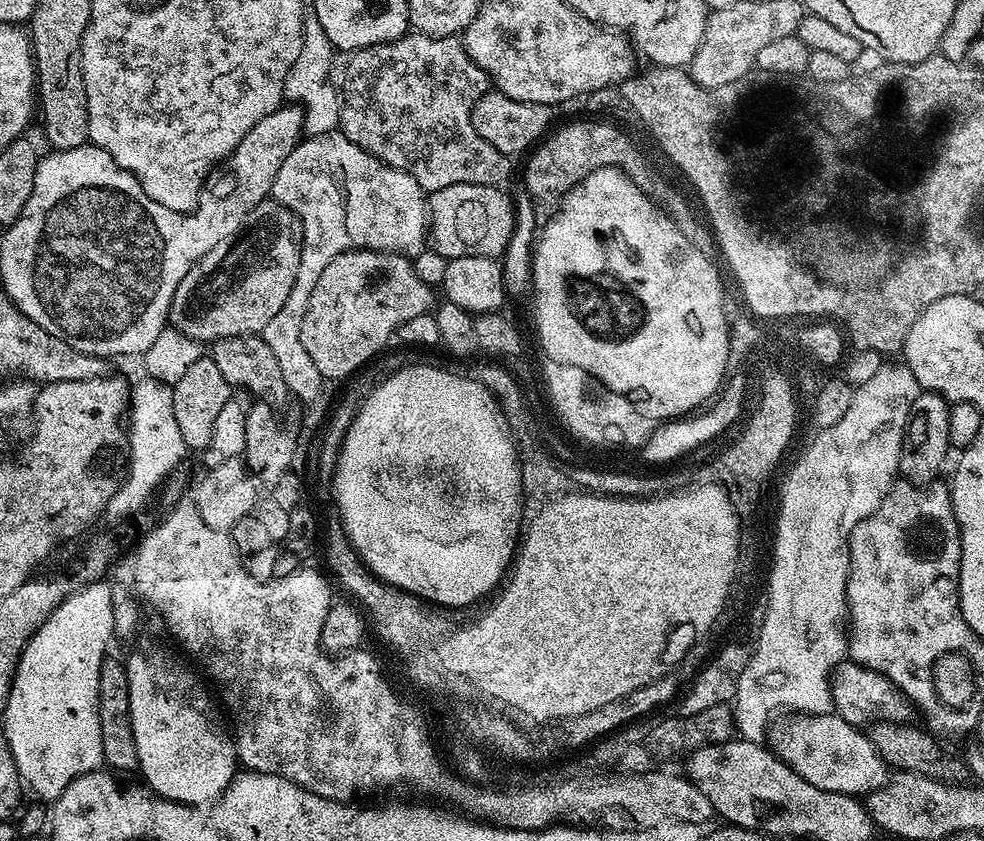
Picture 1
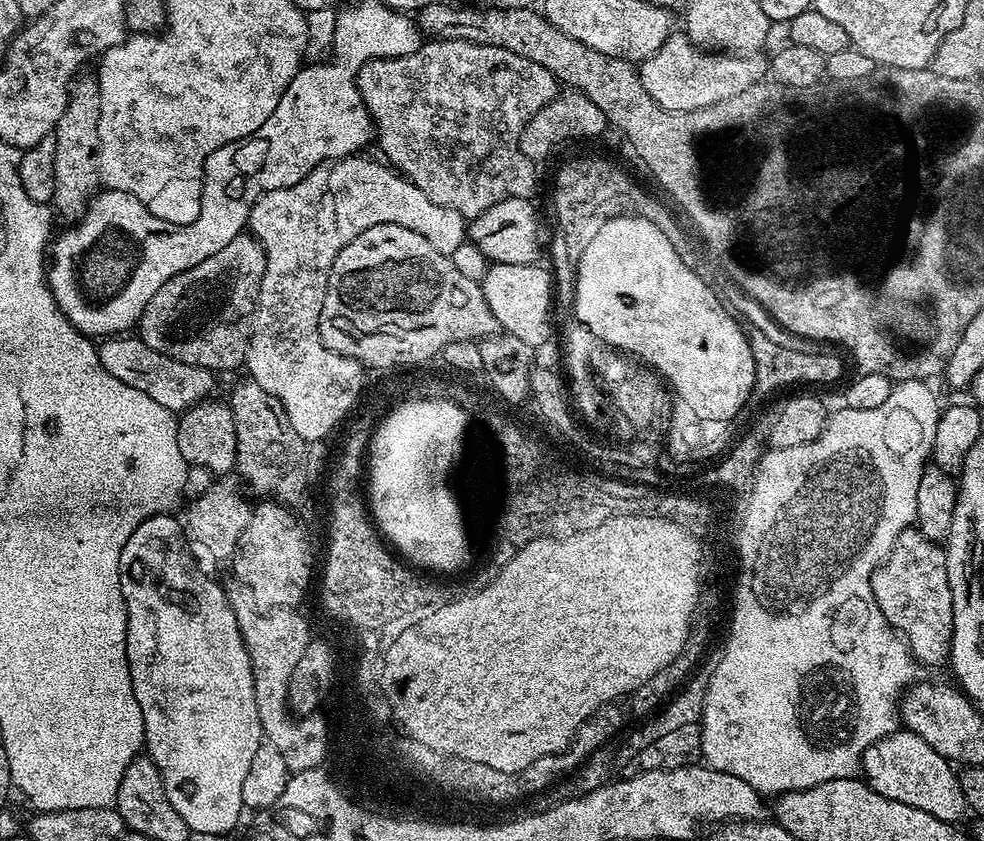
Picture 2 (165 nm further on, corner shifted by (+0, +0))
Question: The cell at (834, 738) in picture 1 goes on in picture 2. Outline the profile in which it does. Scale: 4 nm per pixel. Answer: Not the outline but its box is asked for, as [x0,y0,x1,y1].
[862,730,966,822]

